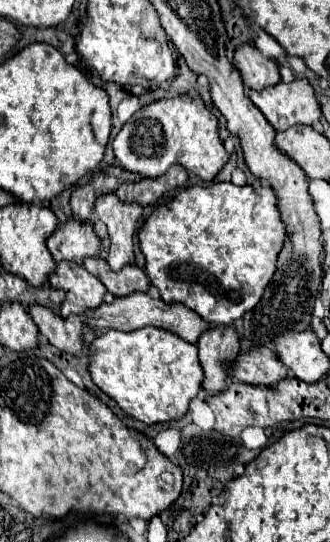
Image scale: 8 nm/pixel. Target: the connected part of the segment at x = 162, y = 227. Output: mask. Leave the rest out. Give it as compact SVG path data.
M208 183L180 189L170 201L158 205L138 229L138 245L146 257L146 275L160 291L162 301L182 303L210 325L232 325L258 303L276 271L276 257L284 239L286 229L280 221L276 195L264 183L244 187Z

